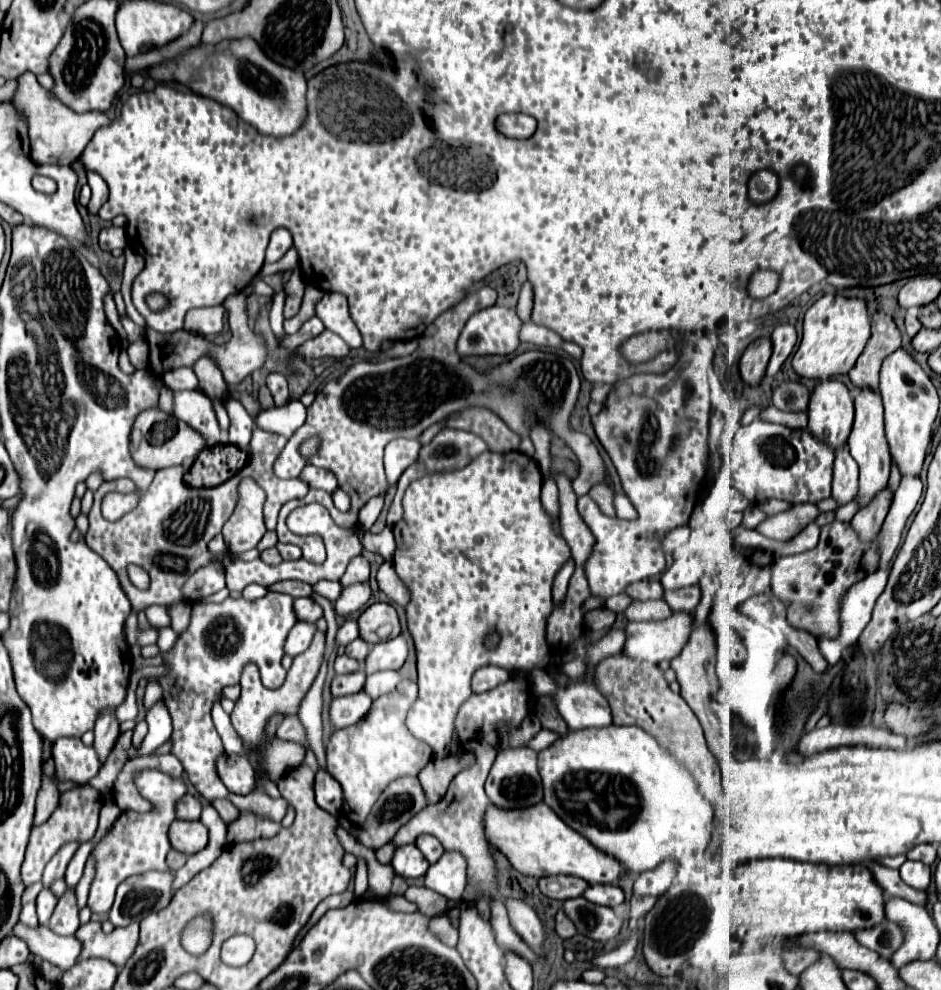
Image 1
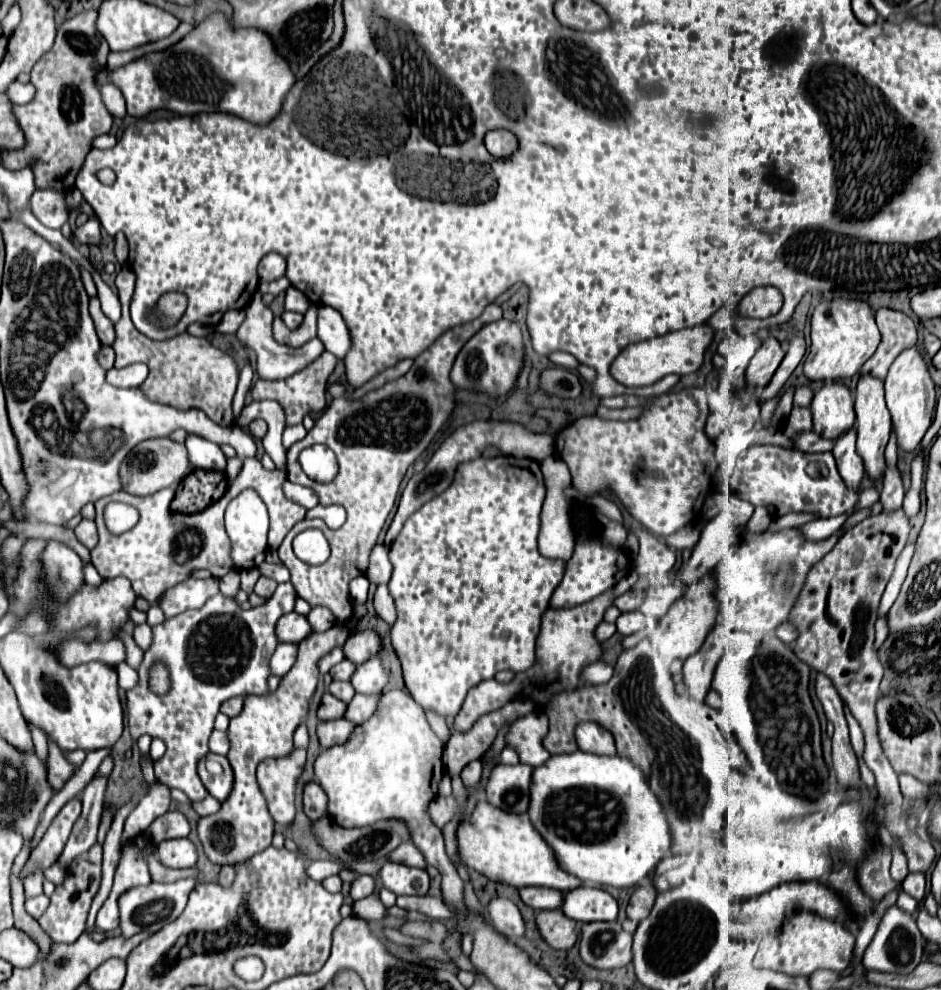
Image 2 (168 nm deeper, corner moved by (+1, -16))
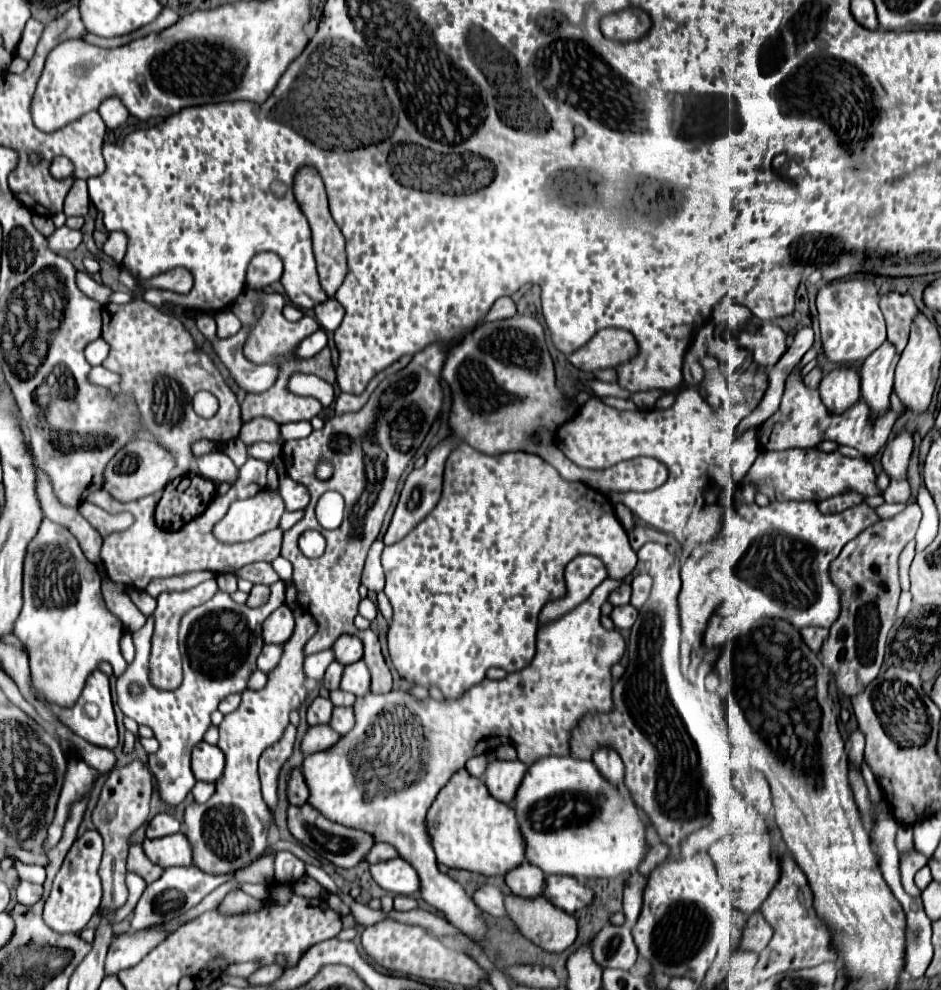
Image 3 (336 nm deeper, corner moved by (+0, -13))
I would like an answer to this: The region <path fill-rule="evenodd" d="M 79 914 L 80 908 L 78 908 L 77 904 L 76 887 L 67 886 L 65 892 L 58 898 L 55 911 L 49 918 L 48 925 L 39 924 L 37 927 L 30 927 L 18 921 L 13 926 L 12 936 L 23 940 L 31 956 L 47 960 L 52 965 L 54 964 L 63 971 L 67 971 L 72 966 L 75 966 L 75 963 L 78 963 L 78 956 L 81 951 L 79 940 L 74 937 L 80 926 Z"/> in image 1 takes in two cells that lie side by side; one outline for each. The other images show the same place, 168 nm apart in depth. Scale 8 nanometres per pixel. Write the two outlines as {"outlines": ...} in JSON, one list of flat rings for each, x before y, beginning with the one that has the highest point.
{"outlines":[[[67,886,58,898,48,928,60,936,74,936,80,926,80,908,77,904,76,887]],[[18,921,13,926,12,936,23,940,31,956,47,960,63,971,67,971,78,963,81,951,79,940,74,936,55,934,48,925,39,924,37,927,30,927]]]}

